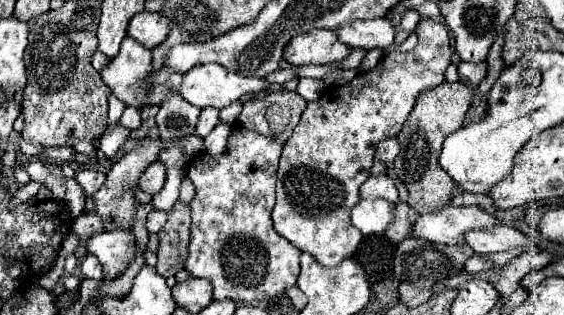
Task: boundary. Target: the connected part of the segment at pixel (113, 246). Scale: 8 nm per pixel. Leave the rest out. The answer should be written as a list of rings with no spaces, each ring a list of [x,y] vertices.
[[[124,230],[98,232],[86,240],[86,252],[96,256],[106,268],[106,278],[114,280],[124,262],[130,262],[136,256],[136,240],[134,234]]]

